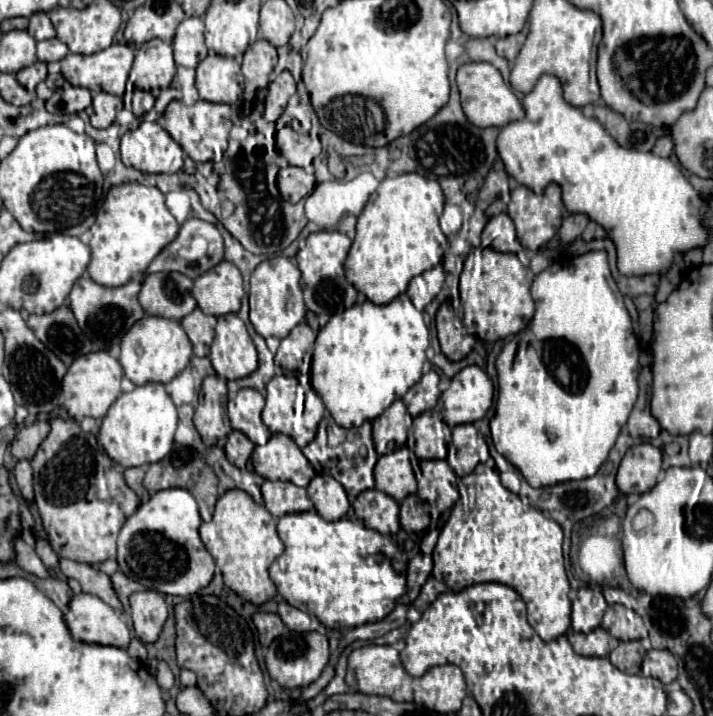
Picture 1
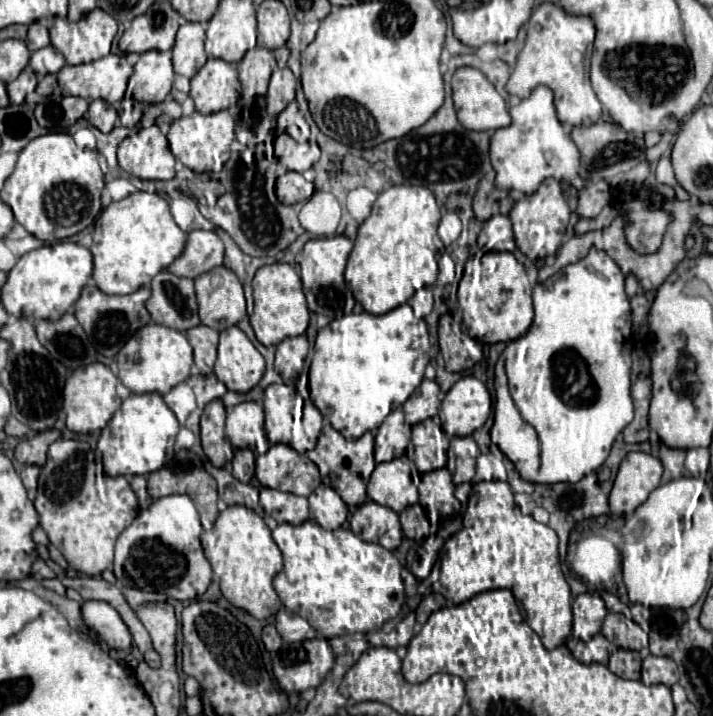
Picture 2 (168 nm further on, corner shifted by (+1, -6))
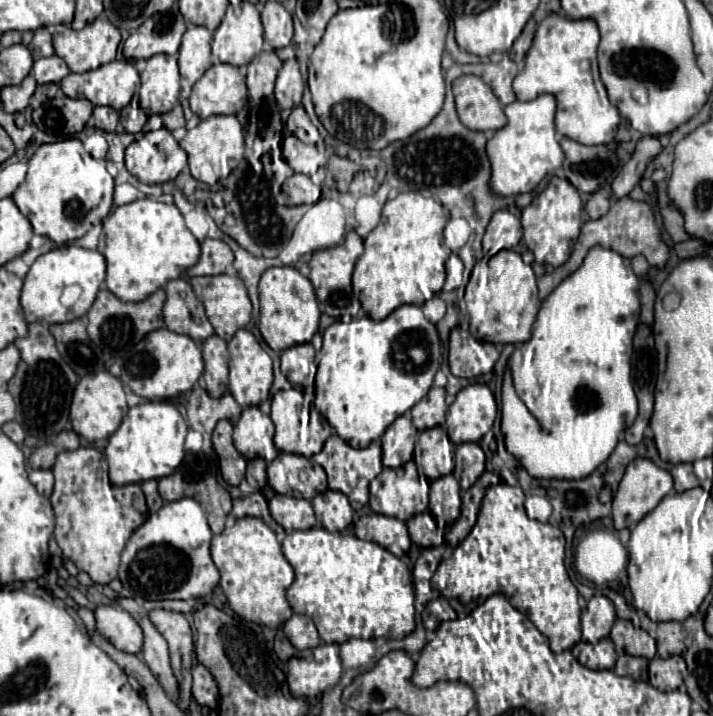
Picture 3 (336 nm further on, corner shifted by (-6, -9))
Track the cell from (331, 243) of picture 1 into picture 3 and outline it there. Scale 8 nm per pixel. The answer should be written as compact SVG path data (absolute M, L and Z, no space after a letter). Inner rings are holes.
M350 231L342 245L332 247L332 249L324 249L324 251L316 251L308 263L310 265L310 281L314 285L320 311L338 319L338 321L350 321L352 319L352 313L350 313L352 271L354 271L354 266L360 255L362 255L362 239L358 237L356 231Z

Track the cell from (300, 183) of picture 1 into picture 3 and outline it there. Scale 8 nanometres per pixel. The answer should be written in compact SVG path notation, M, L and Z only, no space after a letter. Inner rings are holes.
M294 173L282 185L282 193L288 199L288 205L312 205L320 199L320 187L310 181L308 175Z

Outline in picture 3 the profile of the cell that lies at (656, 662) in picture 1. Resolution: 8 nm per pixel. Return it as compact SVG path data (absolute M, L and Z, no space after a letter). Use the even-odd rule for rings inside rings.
M680 655L662 659L654 657L650 661L650 685L658 691L672 691L678 689L684 683L686 675L686 663Z

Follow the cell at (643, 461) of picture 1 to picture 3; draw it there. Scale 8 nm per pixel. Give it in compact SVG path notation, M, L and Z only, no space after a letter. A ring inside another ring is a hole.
M636 457L624 471L624 477L620 481L620 487L614 495L614 503L612 503L612 519L614 519L614 527L620 529L632 529L636 527L636 523L650 513L670 491L674 489L672 483L672 475L664 469L660 469L658 465L654 465L650 459L642 459Z

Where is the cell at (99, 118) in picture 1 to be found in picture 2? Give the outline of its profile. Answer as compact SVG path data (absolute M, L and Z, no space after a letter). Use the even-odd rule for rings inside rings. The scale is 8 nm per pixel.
M93 100L89 104L89 124L105 134L111 132L117 116L119 116L117 110L111 104L107 104L105 100Z

